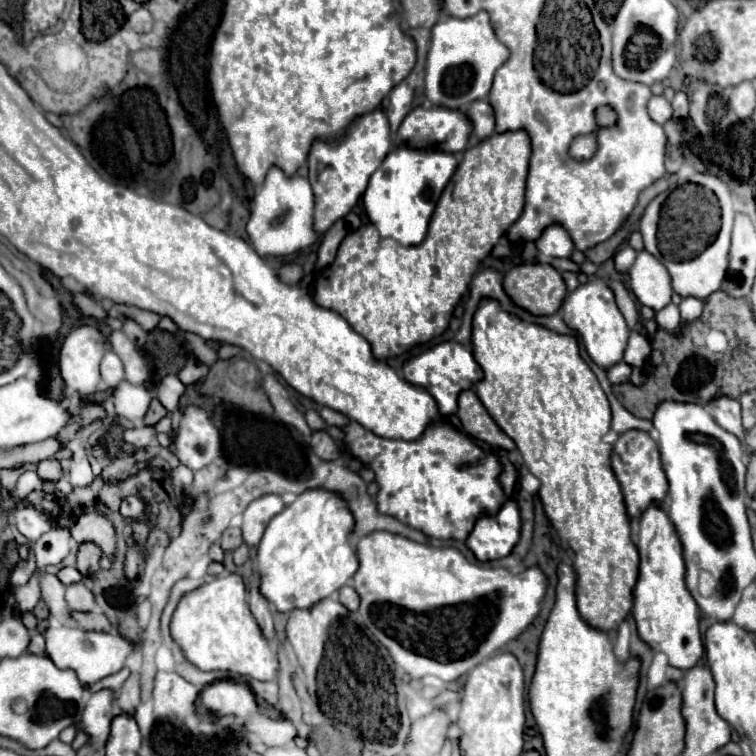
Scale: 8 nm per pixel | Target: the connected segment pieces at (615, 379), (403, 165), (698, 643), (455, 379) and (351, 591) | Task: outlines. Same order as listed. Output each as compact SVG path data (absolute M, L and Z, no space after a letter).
M620 361L620 363L616 363L612 369L608 369L608 379L610 379L610 383L612 383L612 385L624 383L624 381L628 381L630 371L632 371L632 367L630 367L630 365L626 365L624 361Z
M396 147L388 153L382 165L374 171L364 191L362 203L370 223L376 225L380 237L392 237L400 245L418 245L428 231L436 201L456 171L456 157L442 149L412 149Z
M650 505L642 513L638 537L640 567L638 581L632 591L632 615L636 619L638 633L654 651L666 653L670 665L678 669L690 669L700 661L704 645L698 629L698 605L686 587L686 565L680 537L668 513L660 505Z
M444 341L438 343L414 357L410 357L404 367L402 367L404 379L410 381L412 385L420 385L424 389L428 389L428 393L432 393L432 397L436 397L438 409L444 417L456 413L456 399L458 393L464 389L470 389L478 379L482 379L482 369L480 365L474 361L472 351L468 351L464 345L456 343L456 341Z
M344 585L344 587L340 589L340 603L342 603L348 611L358 611L358 607L360 607L360 597L358 597L356 589L350 587L350 585Z

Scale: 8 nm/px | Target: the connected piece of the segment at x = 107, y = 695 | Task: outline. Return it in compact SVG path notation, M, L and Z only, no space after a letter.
M100 689L98 693L92 693L90 701L86 703L80 727L90 735L90 741L94 743L96 749L106 743L112 719L114 719L114 691Z

